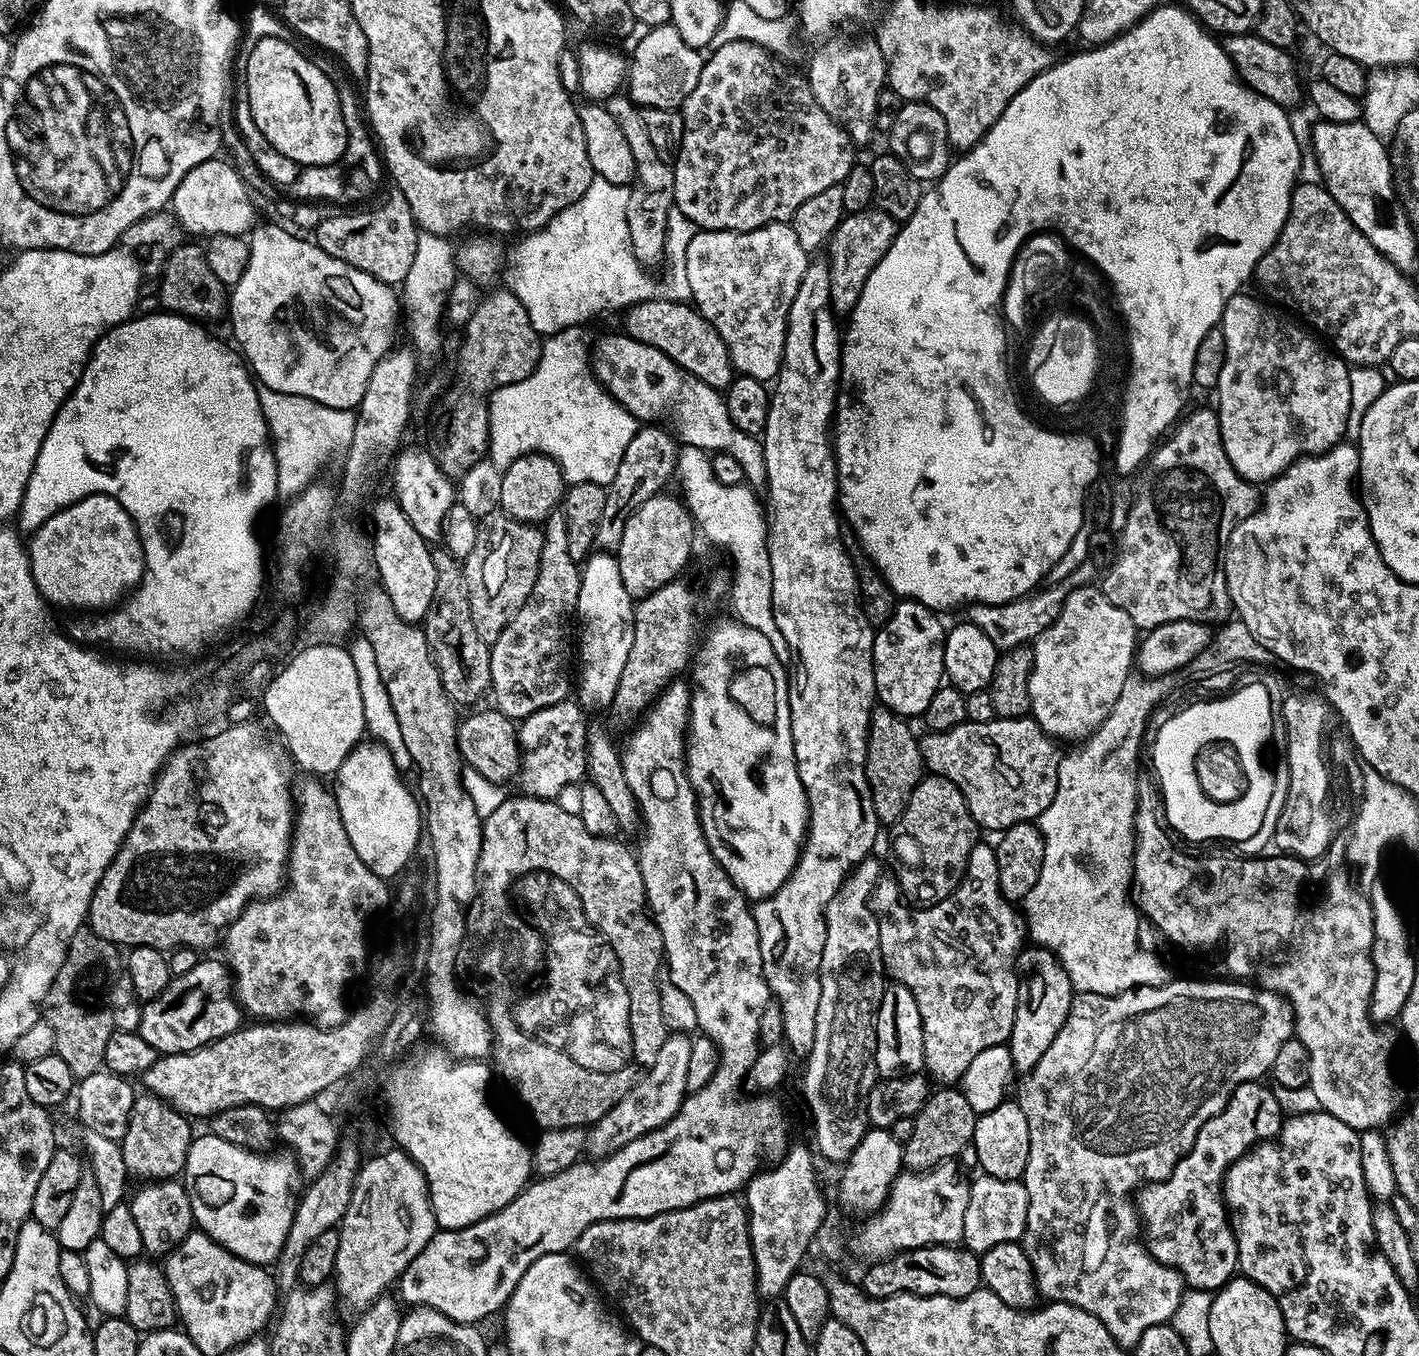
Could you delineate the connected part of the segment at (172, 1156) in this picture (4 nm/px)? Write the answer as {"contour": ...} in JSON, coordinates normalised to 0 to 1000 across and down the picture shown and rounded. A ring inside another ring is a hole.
{"contour":[[[106,807],[97,808],[90,833],[84,841],[86,854],[89,854],[91,868],[99,872],[121,870],[126,868],[131,860],[131,851],[137,840],[133,824],[123,820],[116,811]]]}

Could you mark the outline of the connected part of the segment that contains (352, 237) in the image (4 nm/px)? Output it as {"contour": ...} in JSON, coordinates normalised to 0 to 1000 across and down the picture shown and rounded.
{"contour":[[[277,141],[277,145],[271,150],[268,150],[266,153],[262,153],[260,156],[245,156],[235,160],[231,160],[221,169],[221,179],[230,187],[266,205],[271,209],[277,211],[284,210],[286,202],[289,200],[289,196],[292,194],[292,181],[295,178],[295,169],[293,162],[289,155],[289,149],[282,141]]]}

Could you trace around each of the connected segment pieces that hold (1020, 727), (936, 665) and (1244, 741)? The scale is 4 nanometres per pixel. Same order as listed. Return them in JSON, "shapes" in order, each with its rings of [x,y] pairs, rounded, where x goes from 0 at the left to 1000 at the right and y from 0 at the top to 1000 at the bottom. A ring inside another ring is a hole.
{"shapes":[[[[727,529],[718,531],[701,530],[698,532],[680,533],[672,535],[666,540],[654,540],[648,546],[648,555],[651,560],[652,567],[656,572],[666,572],[681,588],[681,594],[684,594],[684,600],[688,604],[691,611],[703,611],[707,612],[729,605],[743,591],[743,586],[746,583],[746,565],[748,560],[745,546],[738,543]]],[[[635,442],[631,446],[630,453],[624,460],[617,464],[615,470],[615,490],[616,491],[616,503],[619,518],[629,525],[638,529],[650,529],[653,521],[655,521],[655,515],[664,507],[665,497],[665,471],[667,460],[662,457],[660,452],[649,445],[647,442]]],[[[877,507],[874,513],[868,513],[868,516],[860,517],[860,519],[847,519],[846,522],[840,522],[840,525],[834,525],[825,528],[821,532],[820,540],[817,540],[815,552],[810,555],[810,560],[816,574],[819,584],[820,599],[824,608],[832,616],[832,619],[853,618],[853,617],[867,617],[867,618],[878,618],[884,615],[888,608],[889,599],[892,596],[895,587],[895,571],[888,562],[888,552],[891,551],[891,543],[894,543],[894,513],[891,513],[891,507]],[[843,555],[864,555],[864,558],[877,558],[877,568],[881,571],[881,583],[875,590],[867,594],[857,594],[851,591],[841,574],[841,556]]]]}

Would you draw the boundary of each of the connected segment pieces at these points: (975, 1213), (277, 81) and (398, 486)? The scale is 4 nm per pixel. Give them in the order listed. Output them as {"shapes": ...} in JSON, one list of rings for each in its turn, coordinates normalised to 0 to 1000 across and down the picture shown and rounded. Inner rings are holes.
{"shapes":[[[[689,867],[689,870],[683,872],[683,886],[681,890],[679,920],[684,923],[692,925],[706,916],[712,917],[721,915],[723,907],[723,892],[726,883],[723,881],[721,869],[707,870],[700,867]]],[[[187,27],[185,28],[176,39],[175,44],[171,52],[171,56],[173,63],[175,64],[173,72],[179,90],[191,108],[211,122],[230,122],[242,119],[242,111],[245,109],[245,96],[241,81],[239,80],[236,60],[225,51],[222,44],[216,44],[206,32],[205,29]]],[[[283,330],[278,334],[278,338],[279,341],[276,344],[276,360],[279,362],[277,364],[280,373],[283,373],[283,379],[289,382],[289,388],[295,391],[299,399],[309,399],[313,394],[314,379],[323,366],[319,355],[308,344],[307,337],[301,330]]]]}

